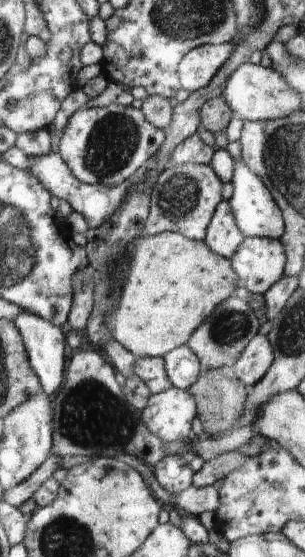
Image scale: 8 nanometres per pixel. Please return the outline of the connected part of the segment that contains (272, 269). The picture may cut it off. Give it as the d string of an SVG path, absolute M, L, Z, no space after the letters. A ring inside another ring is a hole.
M243 237L230 259L239 275L239 286L254 294L264 295L284 275L286 255L278 239Z

